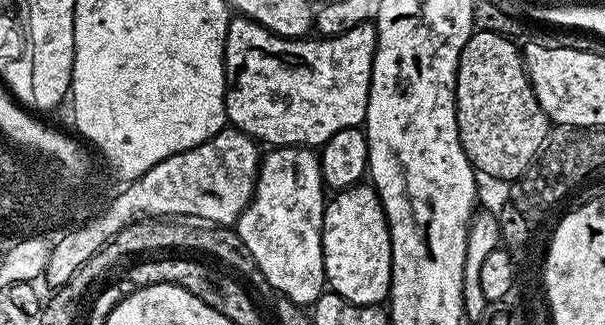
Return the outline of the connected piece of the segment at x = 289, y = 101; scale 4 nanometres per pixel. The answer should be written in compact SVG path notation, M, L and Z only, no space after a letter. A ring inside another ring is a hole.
M245 16L231 19L226 28L226 119L233 127L266 146L314 150L326 144L332 134L365 121L372 62L378 48L375 25L367 22L339 36L310 39L278 36Z

